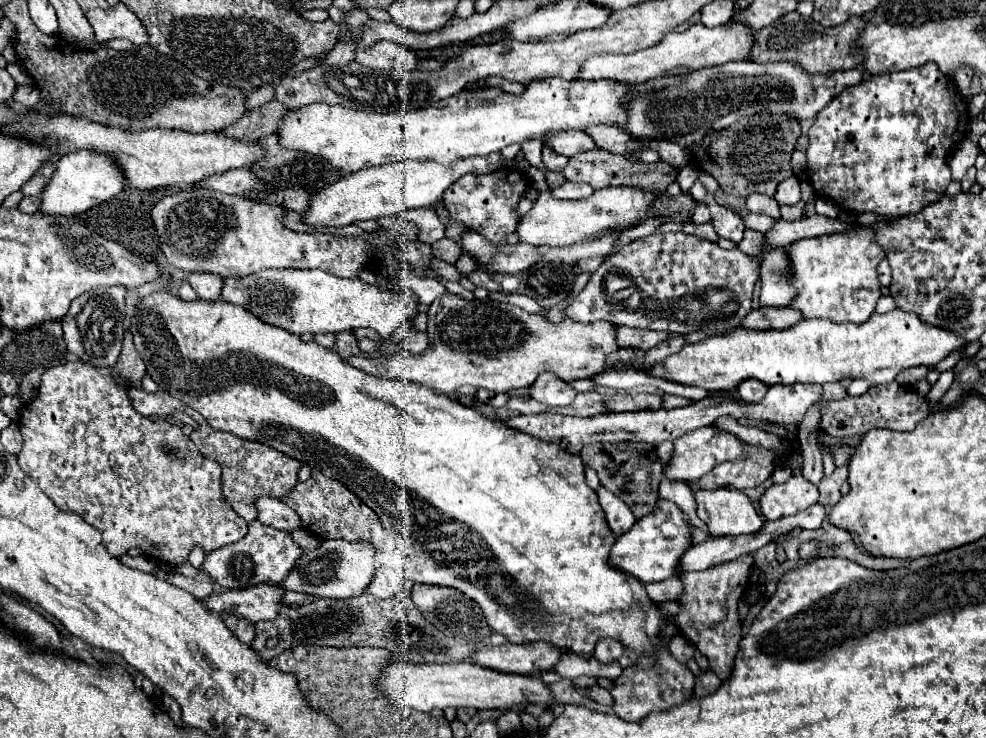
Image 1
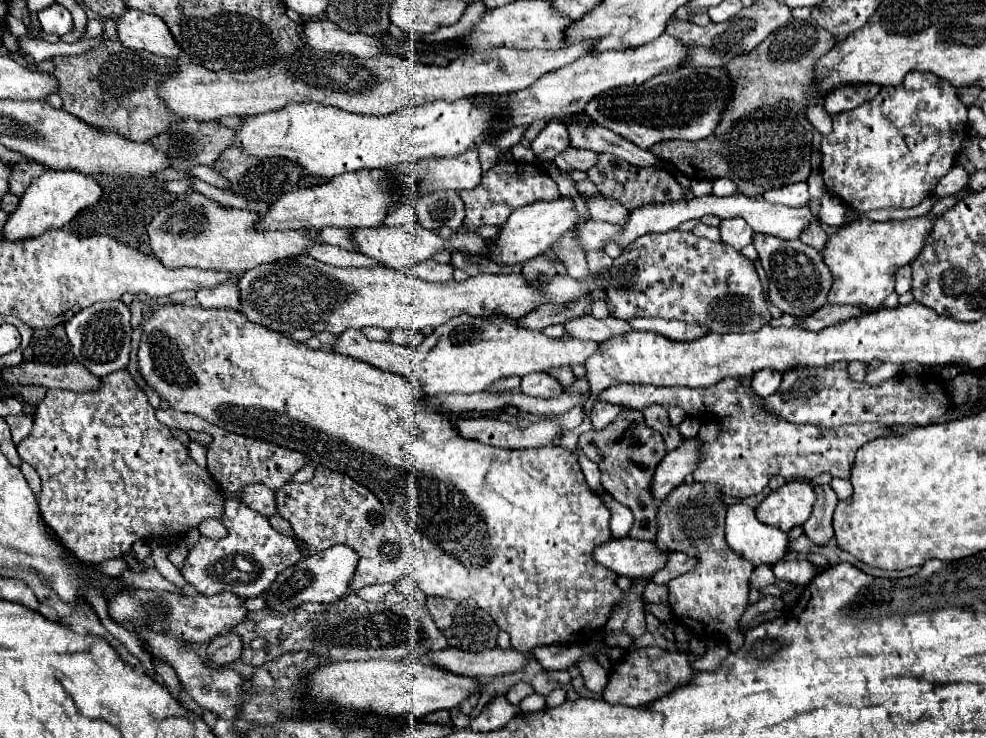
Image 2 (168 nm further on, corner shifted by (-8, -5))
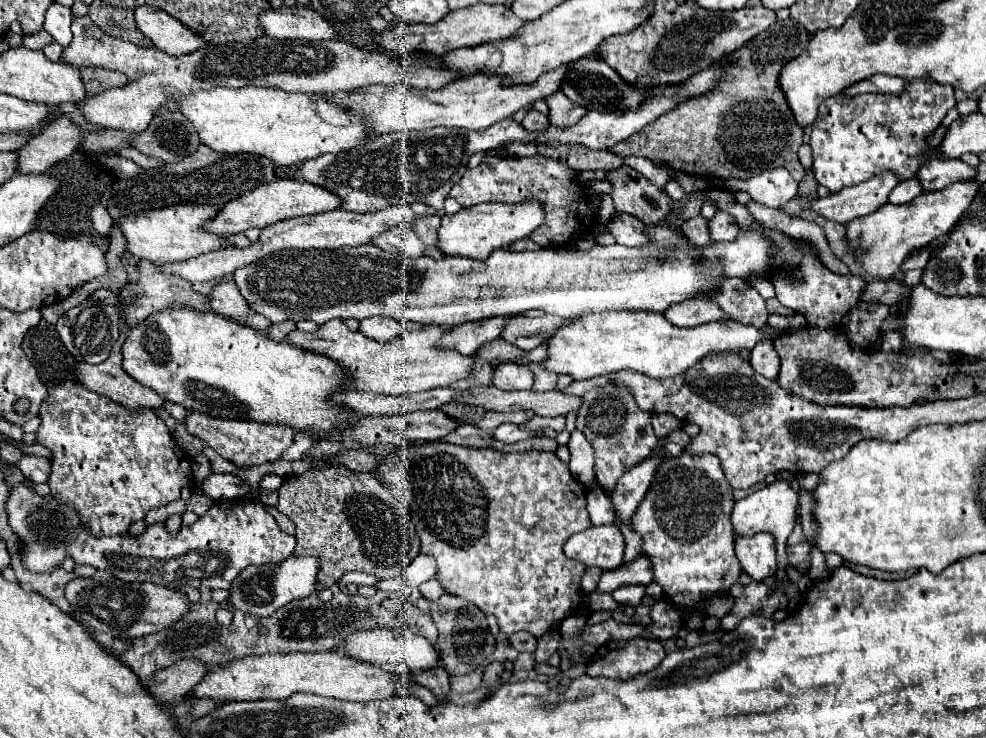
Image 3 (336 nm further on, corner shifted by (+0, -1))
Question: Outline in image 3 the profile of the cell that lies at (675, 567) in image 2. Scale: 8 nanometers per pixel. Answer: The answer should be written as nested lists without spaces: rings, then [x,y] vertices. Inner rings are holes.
[[[636,557],[636,561],[624,563],[618,569],[602,571],[600,583],[596,591],[600,593],[612,593],[612,589],[620,585],[648,585],[652,581],[652,565],[648,563],[648,557]]]

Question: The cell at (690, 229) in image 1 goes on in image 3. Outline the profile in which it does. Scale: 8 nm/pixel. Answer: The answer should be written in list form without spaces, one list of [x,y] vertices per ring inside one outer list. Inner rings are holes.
[[[702,215],[692,217],[692,219],[686,219],[684,225],[682,225],[682,233],[684,233],[690,241],[696,241],[696,245],[704,245],[704,241],[710,241],[708,221],[706,221]]]

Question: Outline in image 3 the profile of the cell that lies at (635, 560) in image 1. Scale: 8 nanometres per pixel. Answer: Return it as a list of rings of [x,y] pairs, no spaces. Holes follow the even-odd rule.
[[[618,525],[588,527],[586,531],[574,533],[564,543],[564,555],[584,565],[610,571],[624,561],[624,537]]]

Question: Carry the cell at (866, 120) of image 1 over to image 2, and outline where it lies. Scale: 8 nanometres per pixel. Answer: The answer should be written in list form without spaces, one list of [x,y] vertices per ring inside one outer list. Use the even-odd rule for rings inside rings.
[[[908,73],[896,89],[880,89],[880,93],[864,105],[832,117],[834,129],[822,139],[822,177],[830,195],[836,195],[850,209],[868,213],[886,207],[916,207],[932,195],[938,181],[952,169],[962,145],[968,137],[968,107],[958,99],[956,89],[948,81],[940,81],[934,73]]]

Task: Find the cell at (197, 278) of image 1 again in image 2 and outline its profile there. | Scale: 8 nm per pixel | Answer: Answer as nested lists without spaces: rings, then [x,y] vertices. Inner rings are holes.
[[[234,281],[220,283],[216,287],[206,287],[196,293],[196,303],[206,309],[240,309],[240,291]]]

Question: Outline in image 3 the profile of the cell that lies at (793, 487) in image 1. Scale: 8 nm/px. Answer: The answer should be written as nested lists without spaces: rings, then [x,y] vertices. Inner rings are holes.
[[[774,481],[772,485],[766,485],[760,491],[754,491],[752,495],[736,501],[732,515],[730,515],[730,523],[732,523],[732,531],[734,535],[756,535],[756,533],[770,533],[776,539],[776,549],[778,549],[778,557],[788,559],[786,557],[786,539],[794,529],[798,517],[798,493],[790,489],[790,485],[786,481]]]

